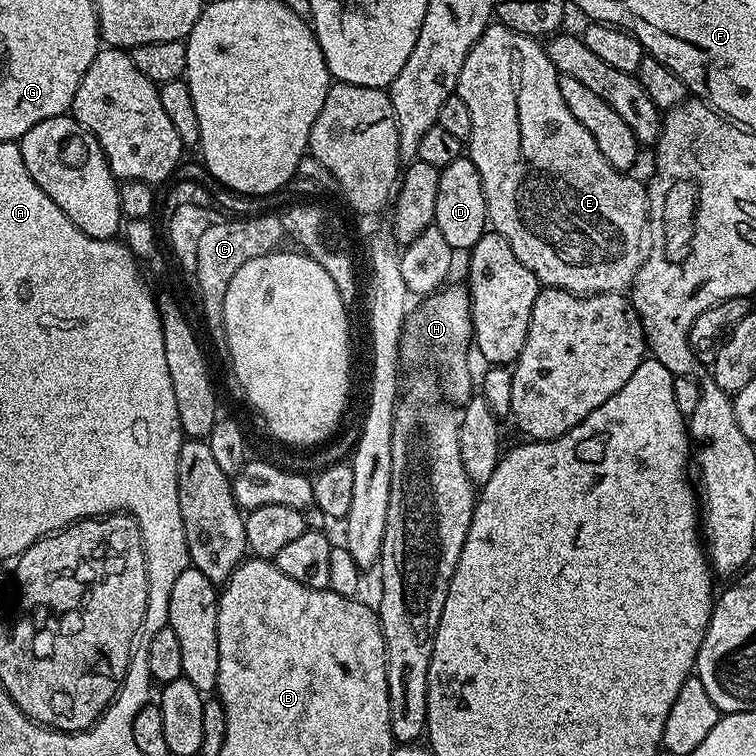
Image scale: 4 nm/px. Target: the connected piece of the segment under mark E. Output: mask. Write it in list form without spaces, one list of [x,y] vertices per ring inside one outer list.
[[[492,22],[483,34],[474,42],[472,49],[466,54],[466,60],[462,63],[462,72],[458,75],[455,95],[466,102],[470,109],[470,134],[466,141],[466,156],[474,162],[478,170],[478,178],[482,178],[482,190],[486,198],[486,210],[491,231],[502,234],[510,242],[510,250],[518,254],[518,262],[526,266],[538,277],[545,288],[561,288],[567,292],[573,292],[576,296],[593,296],[603,292],[619,292],[631,289],[632,282],[636,278],[636,271],[642,263],[642,251],[640,243],[646,240],[646,225],[650,219],[648,210],[648,189],[645,181],[635,180],[628,176],[627,171],[614,167],[598,150],[598,142],[594,142],[594,134],[570,114],[570,106],[562,99],[560,89],[560,73],[550,62],[545,45],[539,39],[531,36],[523,36],[521,32],[510,30],[504,24]]]

